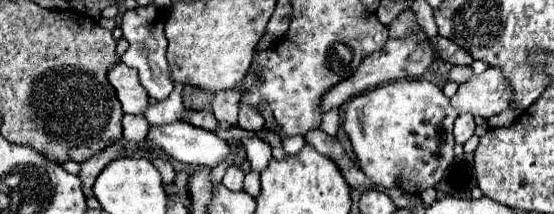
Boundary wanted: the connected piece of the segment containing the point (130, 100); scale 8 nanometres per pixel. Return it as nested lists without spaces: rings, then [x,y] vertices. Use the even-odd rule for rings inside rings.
[[[117,63],[109,69],[107,77],[117,91],[117,97],[125,113],[139,115],[149,107],[149,95],[145,93],[145,87],[141,85],[135,69],[129,69],[125,63]]]

